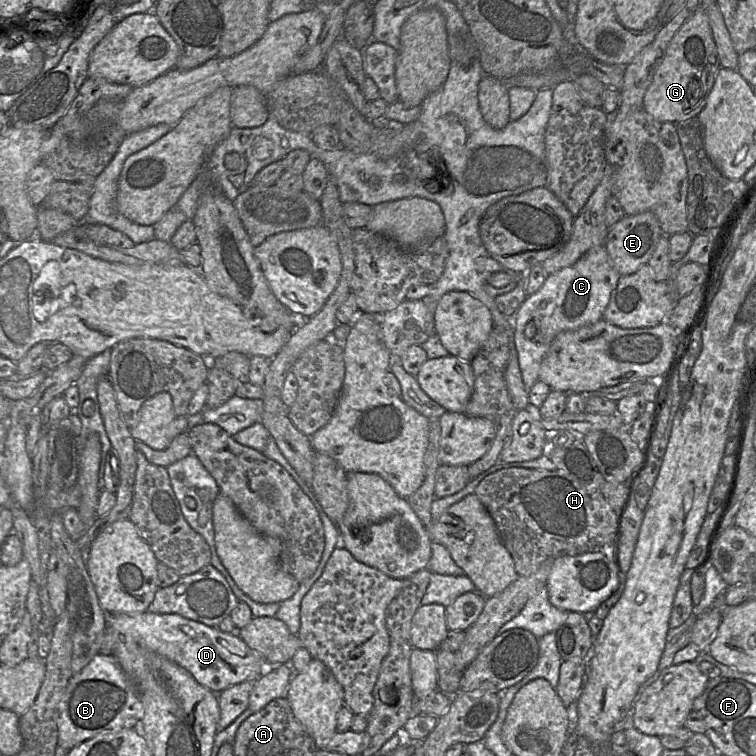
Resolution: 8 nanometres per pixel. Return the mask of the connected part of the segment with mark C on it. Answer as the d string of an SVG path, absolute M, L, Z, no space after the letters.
M601 245L591 249L572 266L548 275L541 289L526 298L514 316L514 344L527 392L539 381L541 363L558 334L594 324L603 318L620 276L605 245Z

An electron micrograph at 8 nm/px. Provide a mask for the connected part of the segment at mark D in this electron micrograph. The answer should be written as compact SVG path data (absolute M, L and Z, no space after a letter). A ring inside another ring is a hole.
M147 611L132 614L106 612L106 626L123 634L127 641L134 641L141 647L185 668L199 684L216 694L240 682L257 680L267 668L264 658L251 649L237 632L223 632L217 627L207 626L179 614L155 614Z

